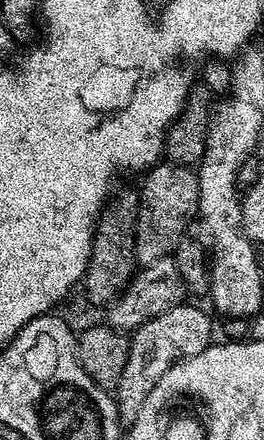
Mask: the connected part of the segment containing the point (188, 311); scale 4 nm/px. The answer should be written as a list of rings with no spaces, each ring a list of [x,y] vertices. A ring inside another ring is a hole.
[[[189,302],[175,304],[166,314],[158,314],[158,318],[150,318],[141,328],[131,333],[128,341],[128,357],[126,370],[122,370],[122,378],[114,389],[114,399],[120,409],[121,421],[130,422],[142,410],[142,402],[146,402],[146,394],[154,390],[158,378],[170,370],[180,360],[194,358],[194,354],[202,354],[208,345],[213,343],[212,320],[200,308]]]

